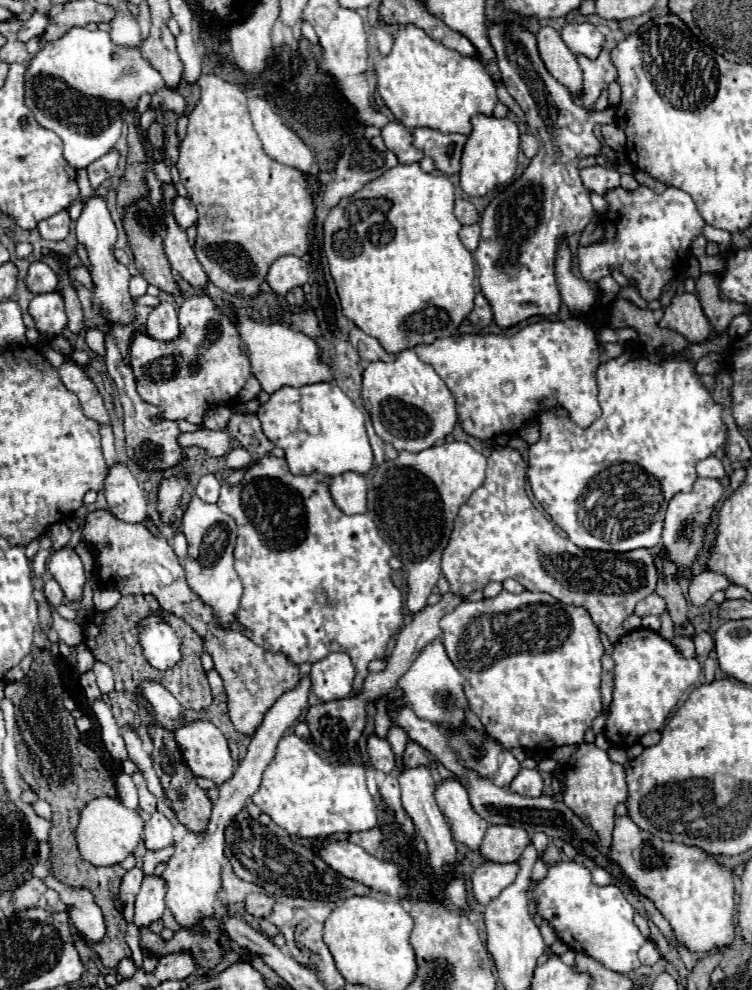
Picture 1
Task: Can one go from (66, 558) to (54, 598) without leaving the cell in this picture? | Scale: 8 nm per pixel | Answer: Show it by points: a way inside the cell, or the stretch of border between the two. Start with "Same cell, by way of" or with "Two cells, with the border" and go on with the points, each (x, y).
Two cells, with the border (51, 577), (54, 580), (56, 580), (56, 582), (60, 585), (60, 588), (64, 593), (66, 602)

